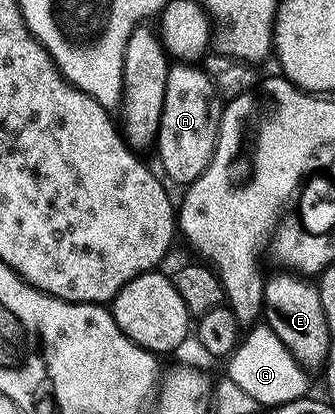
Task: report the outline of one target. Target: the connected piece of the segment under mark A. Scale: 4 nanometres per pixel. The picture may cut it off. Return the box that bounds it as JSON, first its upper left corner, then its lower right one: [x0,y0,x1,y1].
[155,63,223,187]

